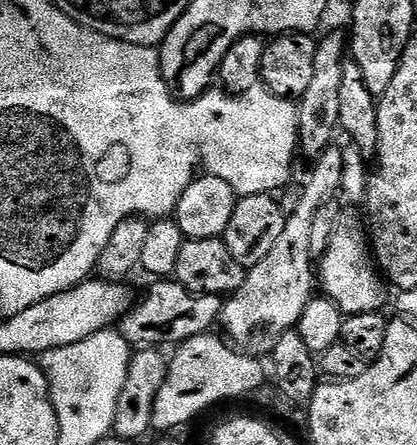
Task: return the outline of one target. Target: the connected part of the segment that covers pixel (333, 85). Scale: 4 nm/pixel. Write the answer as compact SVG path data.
M333 32L320 37L315 58L315 78L311 87L303 94L297 104L297 130L299 148L310 158L321 156L334 143L333 135L339 132L339 90L343 87L343 66L347 59L347 36Z

